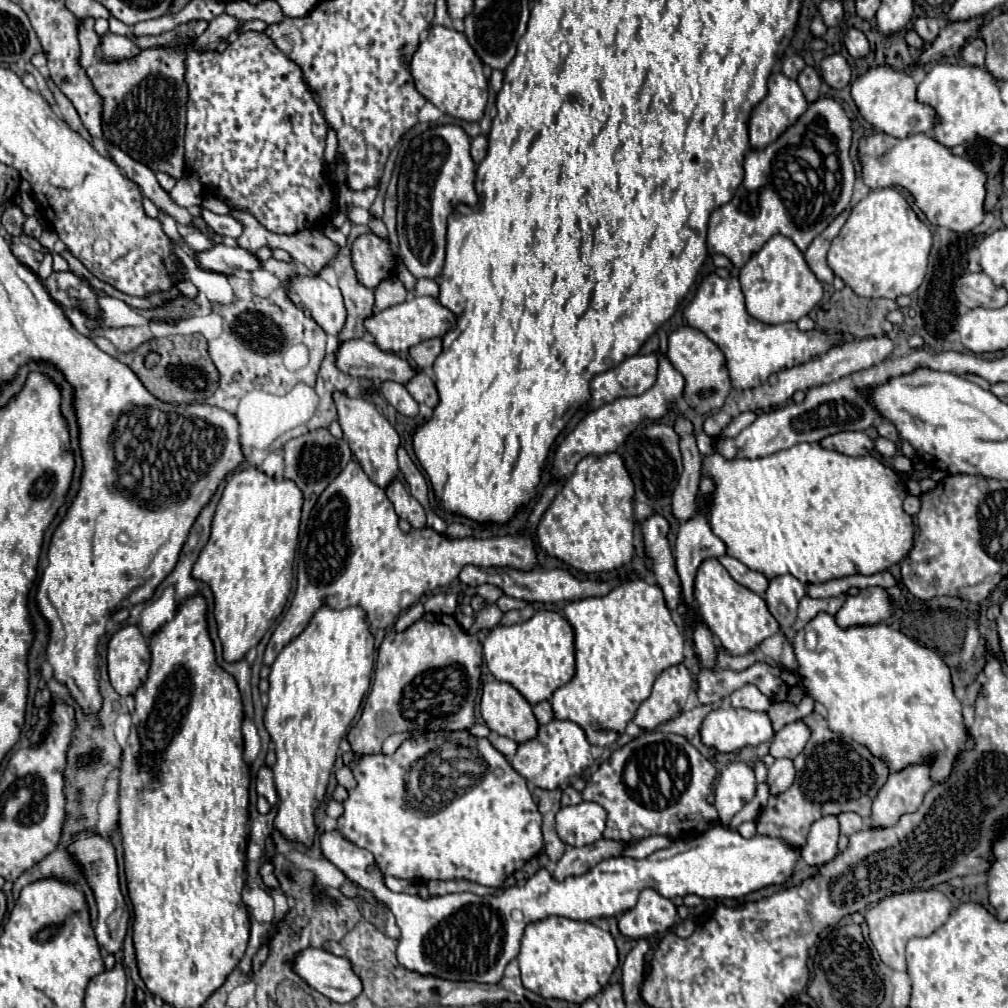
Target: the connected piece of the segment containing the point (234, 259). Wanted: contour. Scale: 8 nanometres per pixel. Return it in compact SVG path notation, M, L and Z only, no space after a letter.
M217 243L211 249L199 253L197 261L203 269L223 273L223 275L233 275L237 269L255 271L263 267L263 263L257 259L255 253L241 247L227 247L223 243Z

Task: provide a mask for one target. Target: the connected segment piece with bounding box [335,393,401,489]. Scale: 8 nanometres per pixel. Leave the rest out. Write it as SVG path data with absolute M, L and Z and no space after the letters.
M335 393L335 403L337 403L337 411L339 411L339 423L343 427L345 439L355 455L355 459L359 461L359 465L363 467L363 471L367 473L367 477L381 489L387 489L391 485L391 481L397 477L399 473L399 465L397 465L397 449L399 449L399 435L397 431L391 427L391 423L377 411L377 407L359 397L359 399L351 399L345 393Z

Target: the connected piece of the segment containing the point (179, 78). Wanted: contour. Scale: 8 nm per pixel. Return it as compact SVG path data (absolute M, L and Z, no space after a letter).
M227 13L215 17L203 35L193 43L167 49L143 49L137 57L117 63L97 61L87 67L97 93L103 97L103 133L107 141L115 141L135 161L153 171L165 171L175 179L187 175L183 157L185 139L185 111L187 111L187 83L185 83L185 57L187 51L215 51L217 45L235 31L239 21Z

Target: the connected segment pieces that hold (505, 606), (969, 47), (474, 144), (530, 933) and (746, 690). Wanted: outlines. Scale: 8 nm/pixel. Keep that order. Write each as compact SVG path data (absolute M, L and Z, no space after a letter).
M503 595L499 601L497 601L497 607L503 611L503 613L507 613L507 611L511 611L511 609L523 609L527 605L527 601L523 601L523 599L513 599L513 597L507 597L507 595Z
M975 37L971 39L965 47L963 47L963 59L967 65L975 65L975 67L983 67L985 65L985 43Z
M477 135L471 141L471 159L475 161L475 165L479 165L487 155L487 137L485 135Z
M547 917L525 927L517 961L525 989L545 999L563 999L581 1005L595 997L611 979L611 973L617 967L617 947L609 931L603 931L589 921Z
M743 685L741 689L731 693L731 705L745 707L751 711L767 711L771 701L755 685Z

